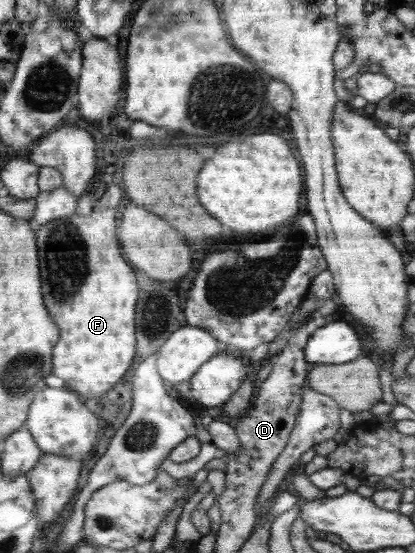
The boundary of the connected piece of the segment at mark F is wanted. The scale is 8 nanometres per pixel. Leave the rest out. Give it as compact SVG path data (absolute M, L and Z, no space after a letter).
M113 185L95 202L90 215L73 213L53 219L35 233L41 279L45 281L41 283L43 303L47 311L53 311L53 323L61 331L61 337L53 347L53 375L61 377L65 387L81 395L103 395L109 387L113 389L135 357L135 303L139 289L135 273L123 259L115 237L115 207L121 199L123 191Z

